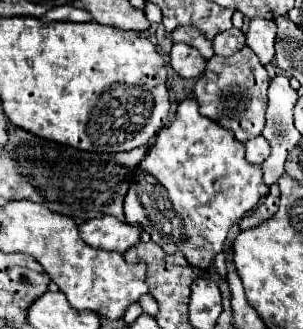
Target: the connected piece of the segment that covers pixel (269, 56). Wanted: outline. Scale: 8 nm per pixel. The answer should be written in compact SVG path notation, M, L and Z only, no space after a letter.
M265 18L251 20L251 28L247 32L247 46L259 56L263 66L275 58L275 34L277 34L275 20Z

